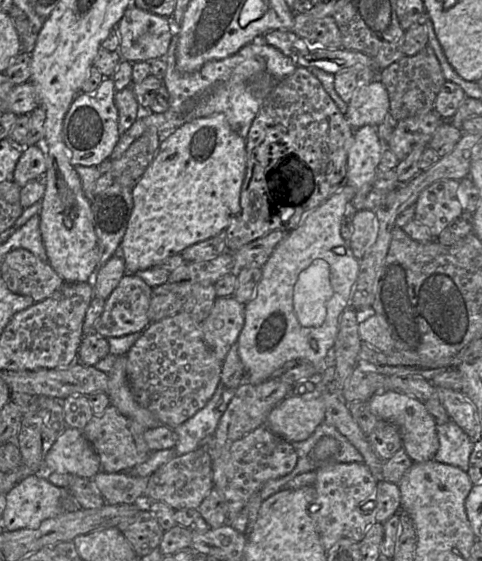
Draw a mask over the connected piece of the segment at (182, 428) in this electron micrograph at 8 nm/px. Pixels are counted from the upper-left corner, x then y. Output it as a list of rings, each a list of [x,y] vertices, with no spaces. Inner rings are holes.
[[[219,382],[204,407],[180,425],[171,428],[177,434],[177,441],[173,447],[176,456],[198,449],[199,442],[215,432],[217,424],[235,392],[236,388],[226,387]]]

